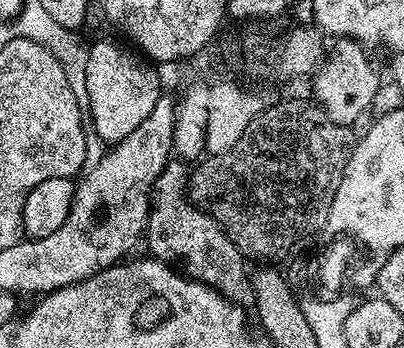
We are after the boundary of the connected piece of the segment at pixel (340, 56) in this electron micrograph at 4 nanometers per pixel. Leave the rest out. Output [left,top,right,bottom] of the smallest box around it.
[310,37,382,126]

